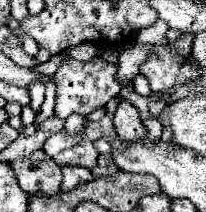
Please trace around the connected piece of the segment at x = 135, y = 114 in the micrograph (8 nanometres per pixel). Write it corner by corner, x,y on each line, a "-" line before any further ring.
127,100
119,102
119,106
115,110
113,126
115,126
117,134
125,140
137,140
137,138
147,136
147,128
145,128
143,120
139,118
139,110

